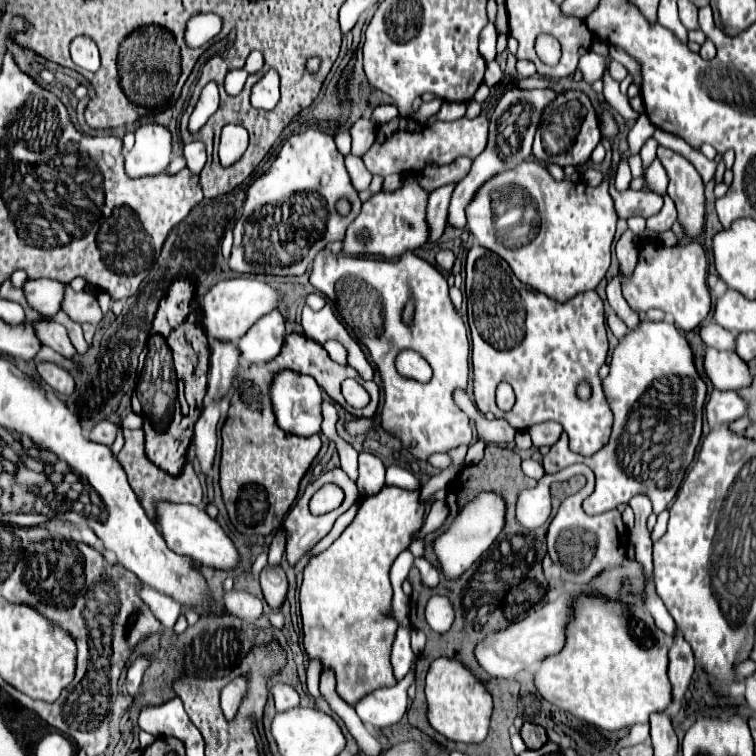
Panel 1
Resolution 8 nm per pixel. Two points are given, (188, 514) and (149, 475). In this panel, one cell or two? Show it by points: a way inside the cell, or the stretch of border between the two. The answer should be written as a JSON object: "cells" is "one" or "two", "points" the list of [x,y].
{"cells":"two","points":[[155,521],[154,506],[156,505],[156,502],[159,502],[160,500],[169,500],[177,503],[190,503],[195,504],[199,507],[204,507]]}

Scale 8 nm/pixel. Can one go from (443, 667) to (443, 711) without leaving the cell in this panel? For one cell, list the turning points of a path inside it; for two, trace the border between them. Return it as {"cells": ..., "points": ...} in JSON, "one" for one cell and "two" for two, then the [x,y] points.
{"cells":"one","points":[[442,689]]}

